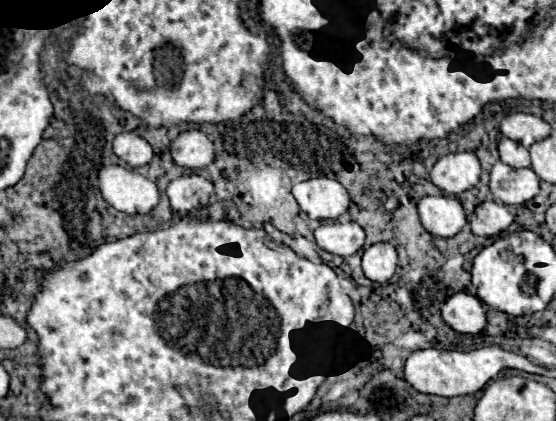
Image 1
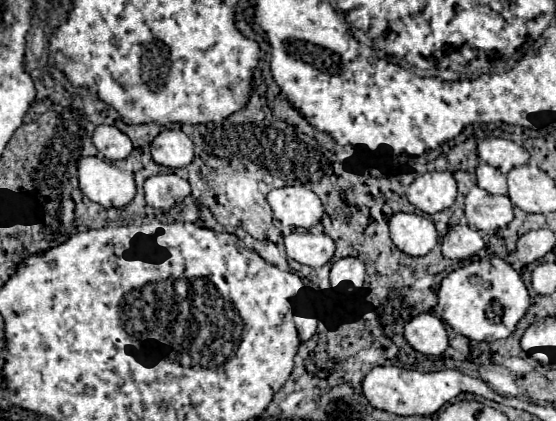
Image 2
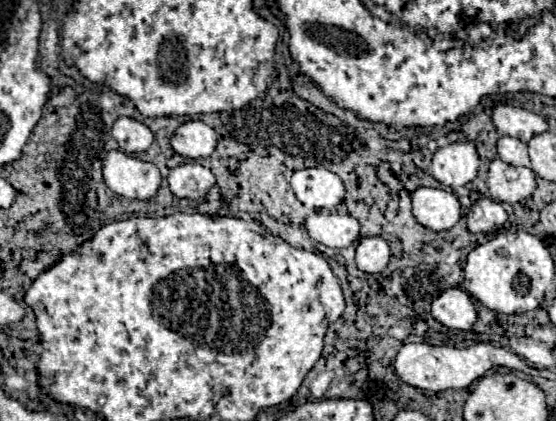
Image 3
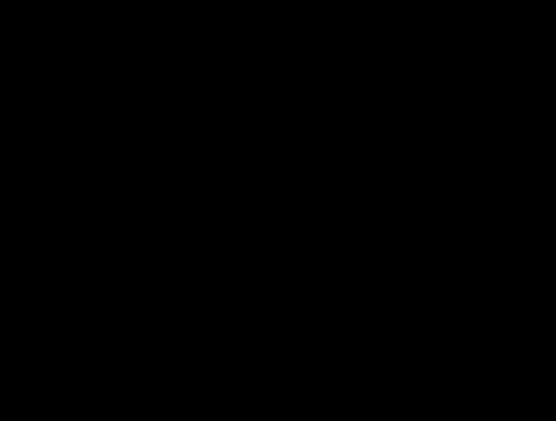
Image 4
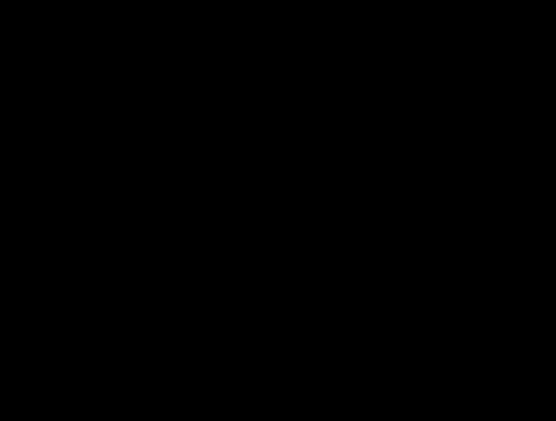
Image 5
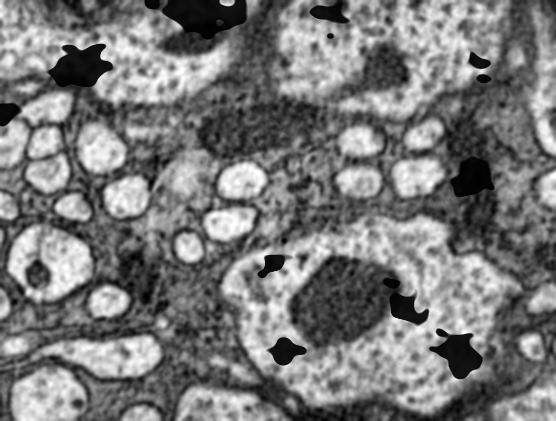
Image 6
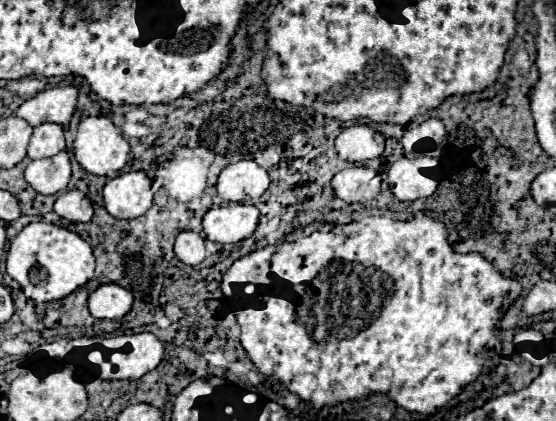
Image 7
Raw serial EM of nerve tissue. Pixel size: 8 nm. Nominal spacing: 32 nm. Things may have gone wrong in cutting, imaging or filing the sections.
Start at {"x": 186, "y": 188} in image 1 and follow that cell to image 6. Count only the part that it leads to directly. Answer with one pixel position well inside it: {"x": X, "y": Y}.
{"x": 358, "y": 182}

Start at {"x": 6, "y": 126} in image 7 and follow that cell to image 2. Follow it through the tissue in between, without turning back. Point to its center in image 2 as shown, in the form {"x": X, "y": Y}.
{"x": 528, "y": 188}

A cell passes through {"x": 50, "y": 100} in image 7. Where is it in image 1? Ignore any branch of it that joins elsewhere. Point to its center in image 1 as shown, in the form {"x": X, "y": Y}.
{"x": 528, "y": 130}

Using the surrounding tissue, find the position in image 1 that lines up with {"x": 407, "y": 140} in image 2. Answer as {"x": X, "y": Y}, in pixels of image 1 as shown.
{"x": 426, "y": 122}

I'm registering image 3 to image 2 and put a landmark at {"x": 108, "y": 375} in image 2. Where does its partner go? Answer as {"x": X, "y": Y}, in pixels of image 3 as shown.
{"x": 139, "y": 365}

